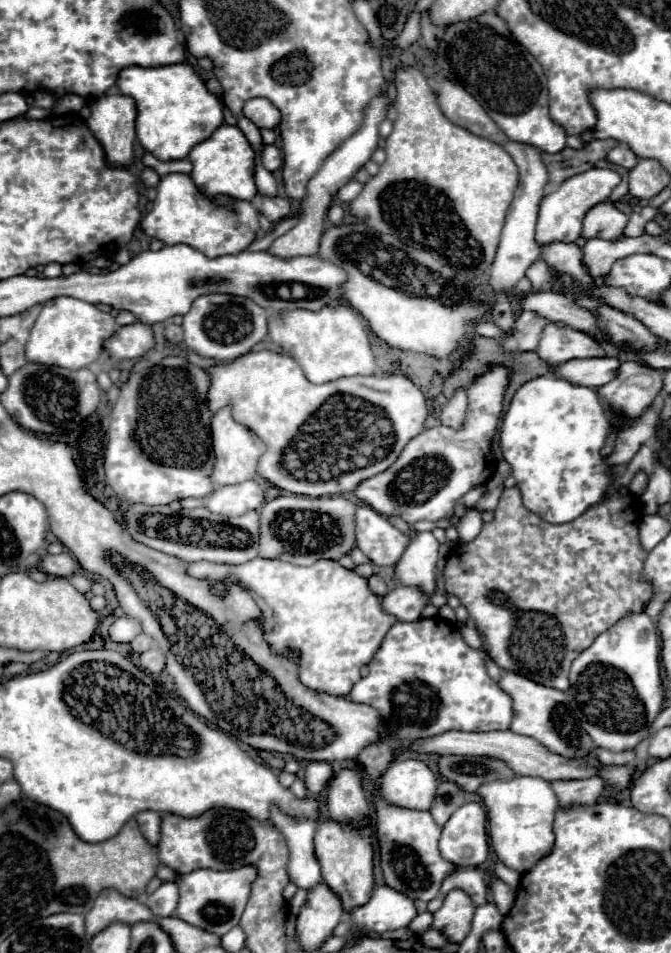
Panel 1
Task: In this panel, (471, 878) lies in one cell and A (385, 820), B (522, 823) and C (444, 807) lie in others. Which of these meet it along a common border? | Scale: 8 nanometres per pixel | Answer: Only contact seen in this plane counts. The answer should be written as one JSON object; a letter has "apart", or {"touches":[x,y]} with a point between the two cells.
{"A":{"touches":[446,878]},"B":"apart","C":"apart"}

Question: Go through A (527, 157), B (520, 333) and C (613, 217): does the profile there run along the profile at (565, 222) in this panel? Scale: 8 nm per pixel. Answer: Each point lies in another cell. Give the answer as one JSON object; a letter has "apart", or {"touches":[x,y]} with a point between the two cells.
{"A":{"touches":[536,221]},"B":"apart","C":{"touches":[586,213]}}

